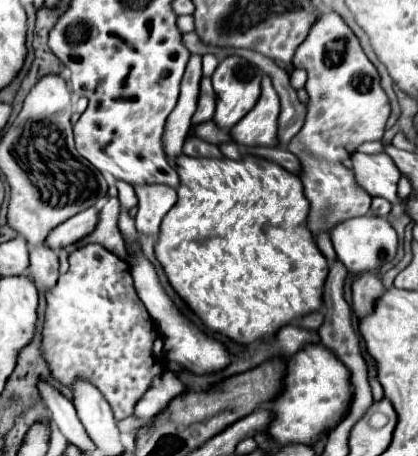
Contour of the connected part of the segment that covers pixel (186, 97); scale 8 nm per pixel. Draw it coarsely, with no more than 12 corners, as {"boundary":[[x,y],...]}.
{"boundary":[[202,56],[188,60],[178,104],[166,124],[172,166],[182,154],[196,112]]}

